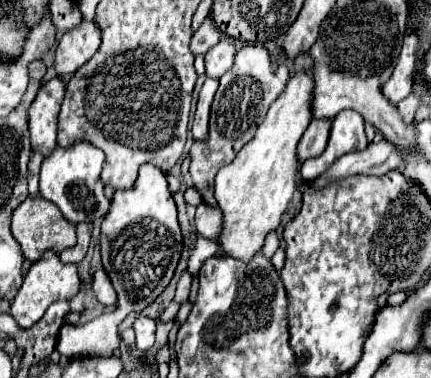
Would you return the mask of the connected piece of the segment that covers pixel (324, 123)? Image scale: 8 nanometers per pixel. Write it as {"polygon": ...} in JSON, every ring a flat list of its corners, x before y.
{"polygon":[[313,119,309,127,305,129,301,141,299,141,299,161,317,157,323,153,327,139,329,139,329,129,331,129,333,119]]}

